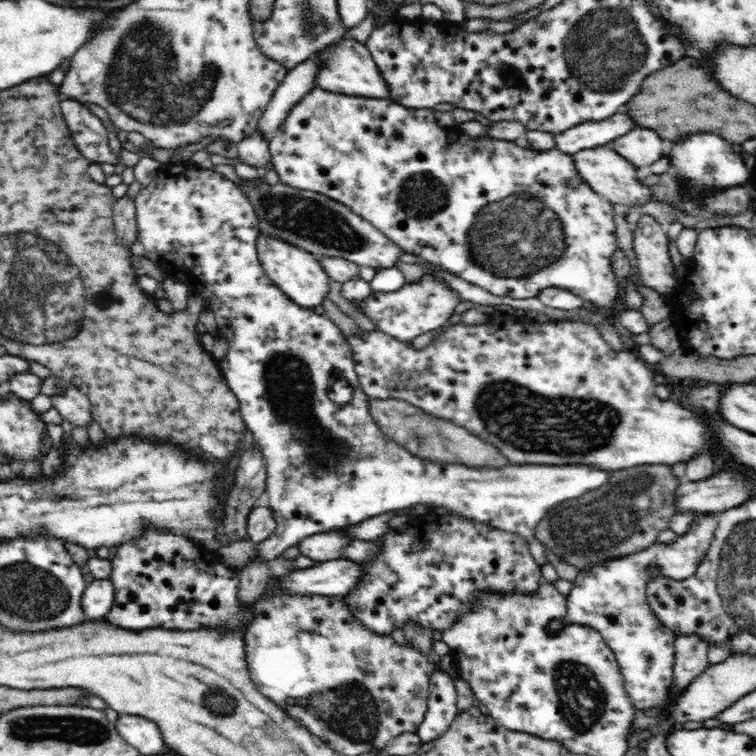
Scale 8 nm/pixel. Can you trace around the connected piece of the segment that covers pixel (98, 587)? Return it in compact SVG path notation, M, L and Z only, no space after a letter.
M98 580L87 584L81 598L82 608L88 620L102 618L109 613L113 605L114 587L110 580Z

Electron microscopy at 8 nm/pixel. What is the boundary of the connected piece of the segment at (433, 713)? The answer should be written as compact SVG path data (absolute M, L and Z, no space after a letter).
M435 670L429 680L429 697L423 721L417 726L422 742L427 743L444 734L457 715L455 679Z

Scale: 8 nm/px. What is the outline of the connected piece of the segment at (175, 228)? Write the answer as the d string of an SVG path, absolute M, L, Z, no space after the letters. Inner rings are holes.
M163 166L158 175L152 180L146 188L142 189L138 196L133 200L135 202L135 219L137 222L137 234L132 242L131 252L134 255L142 256L142 258L150 259L160 270L166 272L166 268L170 266L170 274L174 274L174 281L185 284L190 293L197 293L204 298L206 308L210 309L214 315L217 326L224 328L222 334L228 342L226 355L218 360L220 370L228 383L232 392L236 395L239 402L239 412L244 419L247 428L250 428L252 434L258 444L260 450L266 458L266 494L270 500L270 511L274 513L274 521L276 521L276 530L274 534L260 543L254 548L254 554L249 560L270 561L280 558L284 550L298 545L298 542L306 540L306 538L326 531L336 531L347 528L351 525L361 523L371 517L393 512L399 509L410 509L416 504L426 504L430 511L433 511L438 506L448 509L452 515L462 515L467 520L474 520L481 524L502 530L506 533L518 533L527 541L529 550L536 562L540 565L546 563L546 550L543 545L536 540L535 530L538 522L544 518L546 512L562 501L570 501L573 498L581 497L583 494L598 490L600 486L604 486L612 471L600 470L600 468L590 468L590 465L518 465L510 464L502 468L470 468L462 464L446 464L445 462L430 462L423 458L418 458L406 450L402 445L399 445L394 439L384 434L370 413L369 396L362 390L358 375L354 370L354 359L352 358L352 347L348 339L344 337L340 328L325 314L316 314L314 310L302 308L299 304L291 301L275 284L268 278L266 272L262 268L257 251L258 236L260 236L261 228L260 221L256 217L256 211L250 199L242 193L240 187L236 183L227 180L222 174L212 170L194 170L194 168L186 168L186 166ZM333 378L346 378L346 381L354 387L354 398L350 402L344 404L336 404L332 402L327 395L328 385Z

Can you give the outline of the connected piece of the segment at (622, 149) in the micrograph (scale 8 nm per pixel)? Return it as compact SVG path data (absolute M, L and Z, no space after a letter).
M636 126L630 134L618 138L616 142L610 141L608 146L614 146L632 166L644 172L669 149L668 143L660 138L660 135L652 129Z

